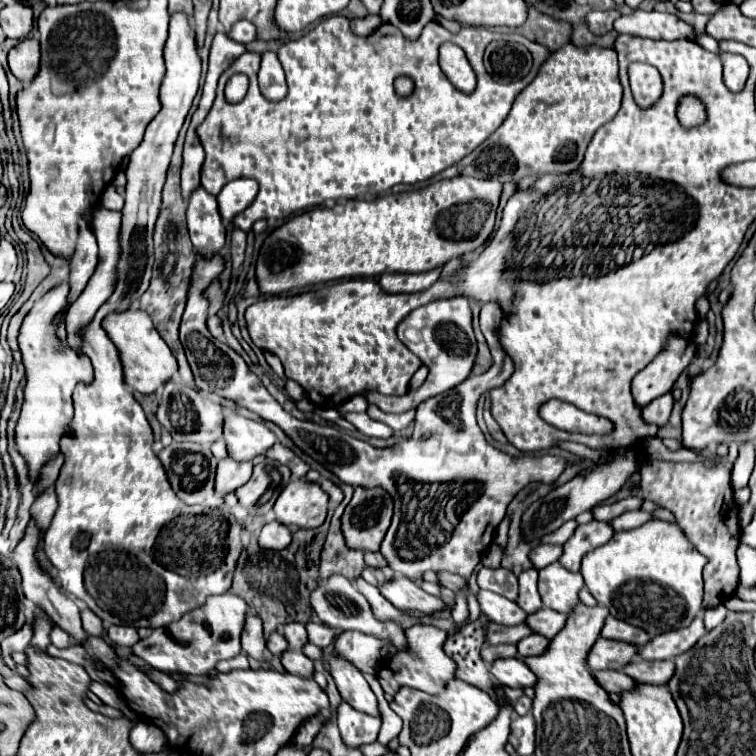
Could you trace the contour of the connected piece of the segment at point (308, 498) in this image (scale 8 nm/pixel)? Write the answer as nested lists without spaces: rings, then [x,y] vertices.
[[[302,478],[302,480],[290,482],[280,492],[280,496],[278,496],[276,504],[274,504],[274,514],[276,514],[278,522],[286,524],[294,533],[299,528],[318,528],[324,522],[324,518],[326,518],[326,504],[328,504],[328,496],[320,488],[320,484],[308,482],[306,478]]]

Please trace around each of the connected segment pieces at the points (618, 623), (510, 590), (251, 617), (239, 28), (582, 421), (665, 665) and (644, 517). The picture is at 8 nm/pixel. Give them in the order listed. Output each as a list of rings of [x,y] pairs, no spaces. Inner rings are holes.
[[[612,616],[606,618],[606,624],[602,628],[602,636],[608,640],[620,640],[620,642],[628,642],[634,646],[644,646],[650,640],[650,636],[644,630],[630,626],[628,622],[612,618]]]
[[[482,566],[478,572],[478,586],[482,590],[496,592],[508,600],[518,598],[518,578],[514,576],[512,570],[504,568],[504,566],[498,566],[498,568]]]
[[[248,610],[248,618],[242,630],[242,650],[246,654],[250,654],[252,658],[258,660],[266,660],[264,652],[266,652],[266,640],[262,634],[262,622],[260,618],[256,618],[254,610]]]
[[[240,20],[236,22],[236,26],[232,26],[232,30],[228,32],[228,36],[234,40],[234,42],[240,42],[240,44],[248,44],[256,38],[256,28],[246,22],[246,20]]]
[[[548,400],[540,408],[540,416],[552,424],[554,428],[566,430],[566,432],[582,432],[582,434],[604,434],[610,432],[610,424],[606,418],[592,416],[568,402],[562,400]]]
[[[634,660],[622,670],[624,674],[630,674],[640,684],[666,684],[674,674],[674,660],[664,662],[648,662],[648,660]]]
[[[634,510],[634,512],[624,512],[620,516],[616,516],[610,524],[614,530],[630,530],[630,528],[638,528],[644,522],[648,522],[652,516],[648,512],[642,510]]]

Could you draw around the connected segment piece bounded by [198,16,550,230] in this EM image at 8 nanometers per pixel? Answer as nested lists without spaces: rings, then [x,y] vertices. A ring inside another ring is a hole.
[[[330,16],[330,18],[324,18],[324,20],[322,20],[314,30],[310,30],[306,36],[288,40],[288,42],[282,44],[282,48],[278,50],[280,62],[284,64],[284,72],[286,72],[286,82],[288,82],[288,94],[286,94],[286,98],[282,98],[282,100],[278,100],[278,102],[270,102],[270,100],[266,100],[266,98],[260,94],[258,80],[256,80],[256,72],[258,72],[260,67],[261,55],[256,52],[246,52],[246,54],[242,54],[242,56],[240,56],[238,60],[234,60],[232,66],[220,76],[218,88],[216,88],[214,106],[212,106],[210,114],[206,116],[206,120],[198,126],[198,136],[200,136],[202,146],[204,146],[204,150],[206,150],[206,160],[204,160],[204,166],[202,166],[202,186],[204,186],[204,190],[210,192],[210,194],[214,194],[214,196],[218,196],[218,192],[220,192],[228,182],[232,182],[232,180],[236,180],[236,178],[252,178],[252,180],[256,180],[260,188],[258,188],[258,194],[256,194],[252,206],[248,206],[248,210],[244,210],[242,214],[238,214],[238,216],[232,220],[234,226],[238,226],[238,228],[242,228],[242,230],[250,230],[252,224],[254,224],[256,220],[262,220],[262,218],[284,218],[284,216],[290,216],[290,214],[294,214],[294,212],[298,212],[298,210],[302,210],[302,208],[306,208],[306,206],[314,206],[314,204],[320,204],[320,202],[324,202],[324,200],[330,200],[330,198],[342,198],[342,196],[352,198],[352,196],[356,196],[356,188],[382,192],[382,190],[392,188],[394,184],[414,184],[414,182],[422,182],[422,180],[428,180],[428,178],[436,176],[438,172],[446,170],[448,166],[456,164],[456,162],[462,160],[466,154],[470,154],[472,150],[476,150],[476,146],[480,146],[480,144],[504,122],[504,118],[508,116],[508,112],[510,112],[510,108],[512,108],[512,102],[514,102],[516,94],[522,92],[522,90],[532,82],[532,78],[536,76],[540,64],[542,64],[542,62],[548,58],[548,54],[550,54],[548,48],[544,48],[544,46],[540,46],[540,44],[534,44],[534,42],[530,42],[528,38],[520,38],[522,44],[524,44],[530,52],[536,52],[536,62],[534,62],[534,66],[532,66],[532,70],[530,70],[530,74],[528,74],[526,78],[522,78],[522,80],[518,80],[518,82],[514,82],[514,84],[510,84],[510,86],[502,86],[502,84],[492,82],[492,78],[486,74],[484,64],[482,64],[484,48],[486,48],[486,44],[490,44],[492,40],[496,40],[496,34],[490,32],[490,30],[486,30],[486,28],[464,26],[458,34],[452,34],[452,32],[448,32],[448,30],[446,30],[442,24],[438,24],[438,22],[426,24],[424,30],[422,30],[422,34],[420,34],[420,38],[416,38],[416,40],[404,38],[402,32],[396,30],[394,26],[390,26],[390,24],[380,24],[370,36],[360,38],[360,36],[354,36],[354,34],[350,32],[348,20],[346,20],[344,16]],[[442,42],[454,42],[454,44],[458,44],[458,46],[466,52],[466,58],[468,58],[468,62],[470,62],[470,66],[474,68],[474,74],[476,74],[476,78],[478,78],[476,90],[474,90],[472,94],[464,94],[464,92],[460,92],[458,88],[454,88],[454,86],[450,84],[450,80],[446,78],[446,74],[440,70],[440,66],[438,66],[438,46],[440,46]],[[236,72],[244,72],[244,74],[250,78],[250,88],[248,88],[248,94],[246,94],[246,98],[244,98],[242,102],[230,104],[230,102],[224,98],[224,84],[226,84],[226,80],[228,80],[232,74],[236,74]],[[400,76],[412,78],[412,82],[414,82],[414,92],[412,92],[410,96],[398,96],[398,94],[396,94],[394,80],[400,78]]]

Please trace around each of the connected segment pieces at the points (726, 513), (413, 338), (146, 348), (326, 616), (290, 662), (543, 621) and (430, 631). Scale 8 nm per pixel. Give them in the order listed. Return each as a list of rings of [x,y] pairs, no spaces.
[[[648,460],[640,468],[642,498],[670,510],[688,540],[708,558],[704,568],[704,608],[716,608],[724,604],[740,584],[740,566],[736,558],[736,550],[740,546],[740,522],[730,472],[732,464],[726,460],[718,460],[714,466],[706,466],[702,462],[674,464]]]
[[[466,298],[438,300],[412,310],[398,324],[398,338],[408,350],[412,350],[422,360],[422,364],[428,366],[430,372],[420,388],[407,392],[405,396],[382,396],[368,392],[366,400],[370,404],[376,404],[382,412],[406,412],[410,408],[416,408],[422,400],[442,394],[460,384],[462,380],[466,380],[474,366],[476,338],[472,332],[472,312]]]
[[[126,310],[122,314],[108,314],[104,320],[104,328],[120,352],[120,360],[124,368],[124,382],[134,392],[154,394],[162,384],[166,384],[178,372],[178,362],[176,362],[174,352],[168,348],[168,344],[164,344],[164,340],[156,332],[146,312]]]
[[[332,576],[328,582],[318,586],[310,594],[310,604],[312,604],[312,610],[318,614],[320,622],[324,622],[336,630],[342,630],[342,632],[358,630],[358,632],[376,636],[380,640],[390,640],[392,646],[396,646],[398,650],[404,650],[404,630],[400,630],[394,622],[378,622],[370,610],[370,604],[366,602],[366,598],[344,576]]]
[[[286,650],[286,652],[280,656],[280,662],[282,662],[282,666],[286,668],[288,674],[302,676],[302,678],[312,678],[314,662],[312,662],[310,658],[306,658],[302,652]]]
[[[540,608],[538,612],[528,614],[528,618],[524,622],[530,626],[532,632],[542,634],[546,638],[554,638],[560,632],[560,628],[564,626],[564,620],[566,620],[564,614],[548,610],[548,608]]]
[[[412,626],[406,630],[406,638],[410,644],[410,652],[398,652],[390,662],[382,664],[382,670],[378,670],[378,680],[382,684],[382,690],[392,696],[398,692],[400,686],[410,686],[426,694],[438,694],[444,688],[444,684],[450,678],[454,678],[456,670],[454,660],[450,660],[442,650],[446,632],[434,626]]]

